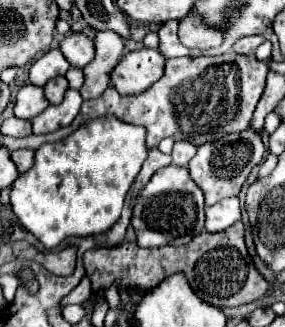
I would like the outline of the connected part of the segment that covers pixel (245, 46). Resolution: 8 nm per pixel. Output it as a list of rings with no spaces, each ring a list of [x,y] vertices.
[[[245,36],[245,38],[237,40],[233,48],[235,48],[237,54],[253,54],[257,50],[257,46],[263,44],[263,42],[265,42],[263,36]]]

